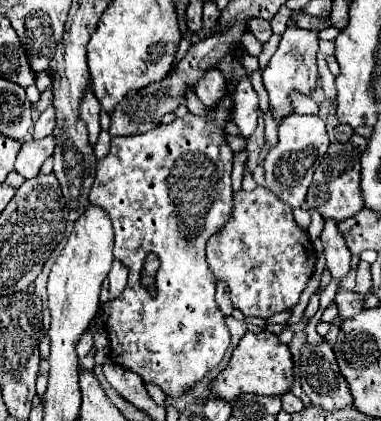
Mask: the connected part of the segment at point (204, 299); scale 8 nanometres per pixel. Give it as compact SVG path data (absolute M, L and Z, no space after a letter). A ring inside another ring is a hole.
M232 86L230 94L212 108L205 107L193 88L186 90L186 105L190 113L176 118L172 124L160 124L148 134L134 134L128 138L112 138L110 152L96 162L96 180L90 192L90 202L100 206L114 226L114 258L128 268L128 284L124 292L110 300L110 314L106 320L106 332L110 340L110 358L138 374L144 382L152 382L164 390L170 398L180 398L192 390L210 370L214 370L224 358L230 346L230 332L226 318L214 302L216 280L206 262L206 242L218 232L232 212L232 151L246 148L246 139L232 136L220 128L230 118ZM148 254L156 254L160 268L156 270L156 294L142 284L142 270Z

